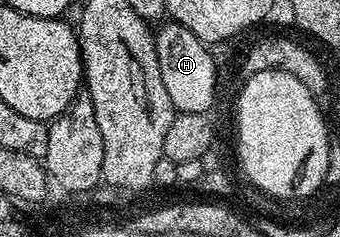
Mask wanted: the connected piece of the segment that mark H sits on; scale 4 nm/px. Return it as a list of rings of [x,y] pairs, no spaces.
[[[166,21],[155,34],[159,67],[173,107],[179,113],[208,113],[216,95],[218,70],[207,44],[198,40],[188,28],[173,21]]]

